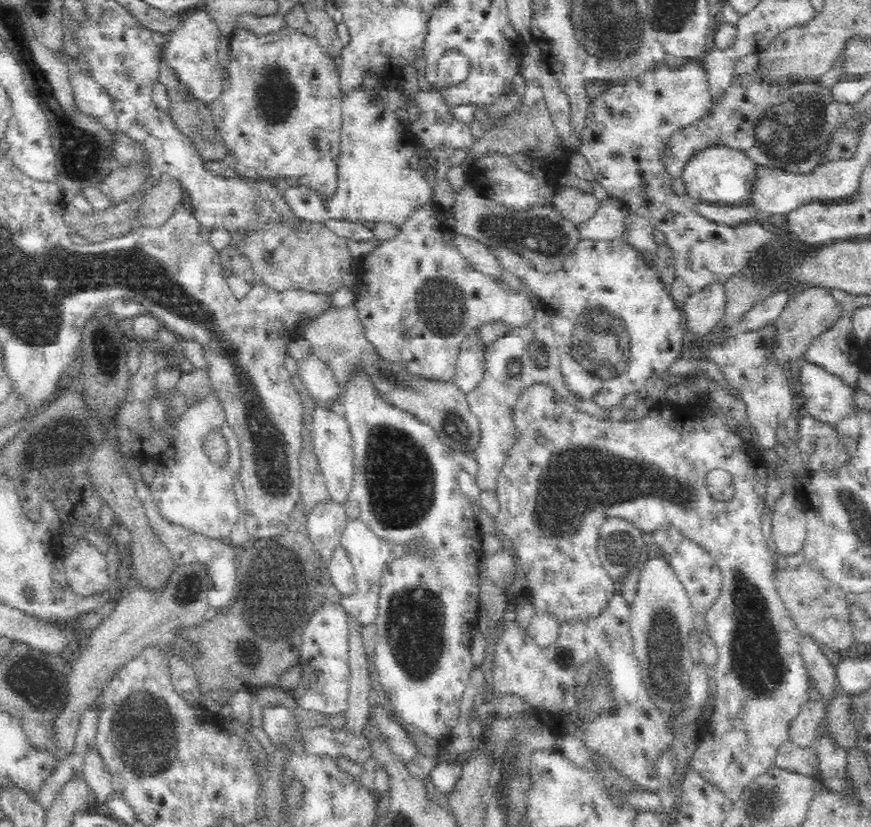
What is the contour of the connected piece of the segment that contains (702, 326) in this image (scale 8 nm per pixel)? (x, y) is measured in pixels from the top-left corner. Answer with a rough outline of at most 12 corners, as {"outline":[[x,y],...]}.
{"outline":[[711,281],[682,303],[688,328],[710,333],[726,310],[726,281]]}

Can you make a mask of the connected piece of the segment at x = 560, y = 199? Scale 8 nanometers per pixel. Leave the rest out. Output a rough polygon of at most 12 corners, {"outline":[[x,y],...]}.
{"outline":[[567,188],[552,202],[577,225],[592,218],[598,201],[592,193]]}

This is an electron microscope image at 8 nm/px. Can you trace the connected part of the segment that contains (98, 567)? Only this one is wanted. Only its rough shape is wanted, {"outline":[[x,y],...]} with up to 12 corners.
{"outline":[[86,540],[63,559],[72,593],[96,597],[110,582],[105,554]]}

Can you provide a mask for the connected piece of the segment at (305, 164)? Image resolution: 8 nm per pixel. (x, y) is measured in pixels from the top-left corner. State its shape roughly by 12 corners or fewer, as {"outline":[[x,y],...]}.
{"outline":[[227,26],[209,106],[240,169],[334,192],[341,62]]}

